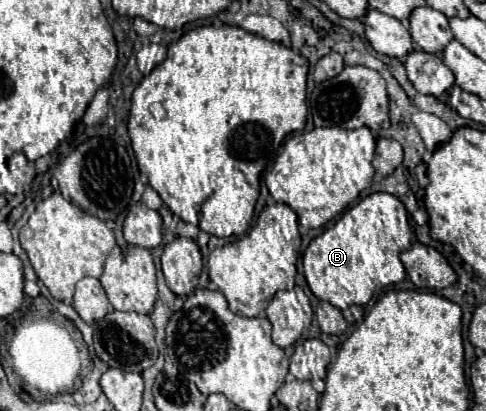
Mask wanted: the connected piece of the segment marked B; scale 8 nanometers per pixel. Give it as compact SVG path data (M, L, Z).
M372 193L350 207L322 235L310 241L304 259L304 277L310 291L338 309L366 305L374 293L404 279L400 253L412 243L412 229L402 201L390 193Z

